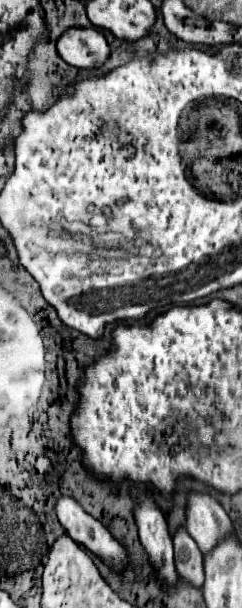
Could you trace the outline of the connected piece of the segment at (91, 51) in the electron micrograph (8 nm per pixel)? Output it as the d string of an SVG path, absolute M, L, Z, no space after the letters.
M70 28L58 40L58 52L70 66L76 66L82 70L94 70L108 60L110 46L98 30Z

